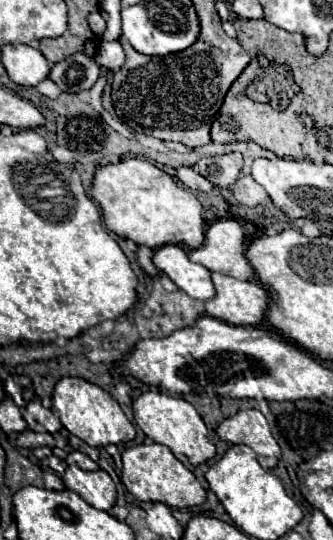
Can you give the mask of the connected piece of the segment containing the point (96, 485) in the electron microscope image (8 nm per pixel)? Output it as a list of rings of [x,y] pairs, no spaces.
[[[72,465],[62,475],[66,489],[78,493],[86,503],[96,509],[110,511],[116,503],[116,485],[110,475],[102,469],[98,471],[84,471],[78,465]]]

